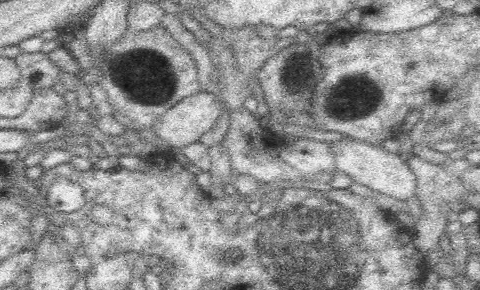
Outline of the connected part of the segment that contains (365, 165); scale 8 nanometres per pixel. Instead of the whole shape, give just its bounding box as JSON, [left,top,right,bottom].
[329,137,416,200]

